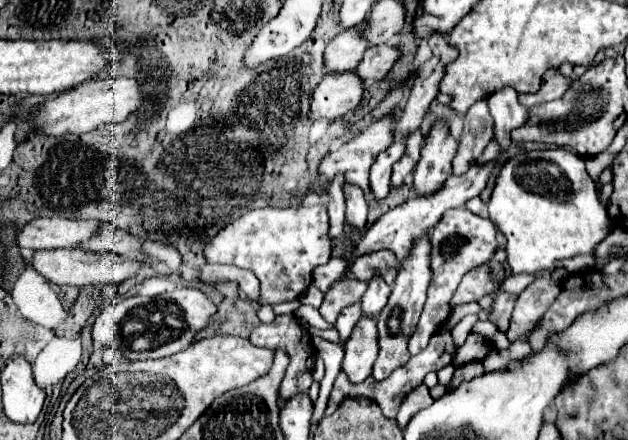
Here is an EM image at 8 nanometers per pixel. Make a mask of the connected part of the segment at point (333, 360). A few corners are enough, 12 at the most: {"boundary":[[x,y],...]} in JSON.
{"boundary":[[312,337],[318,357],[326,365],[312,423],[324,417],[330,389],[340,373],[342,345]]}

